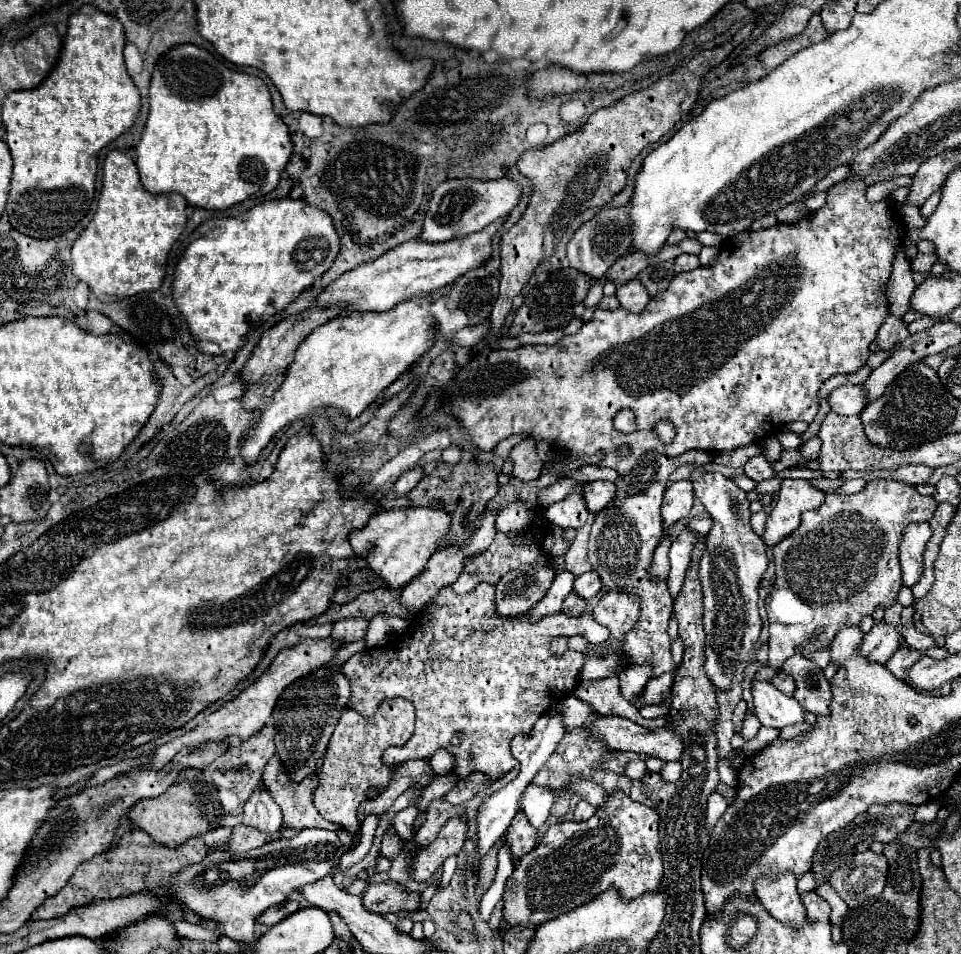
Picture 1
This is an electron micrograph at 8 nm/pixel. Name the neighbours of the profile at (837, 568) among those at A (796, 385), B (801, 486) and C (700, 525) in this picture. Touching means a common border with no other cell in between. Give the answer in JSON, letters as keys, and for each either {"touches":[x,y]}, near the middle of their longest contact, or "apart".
{"A":"apart","B":{"touches":[800,520]},"C":"apart"}

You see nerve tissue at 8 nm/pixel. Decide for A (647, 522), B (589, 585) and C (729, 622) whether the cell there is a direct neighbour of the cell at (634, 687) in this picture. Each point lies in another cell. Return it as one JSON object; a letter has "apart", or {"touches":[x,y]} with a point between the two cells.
{"A":{"touches":[641,665]},"B":"apart","C":"apart"}

